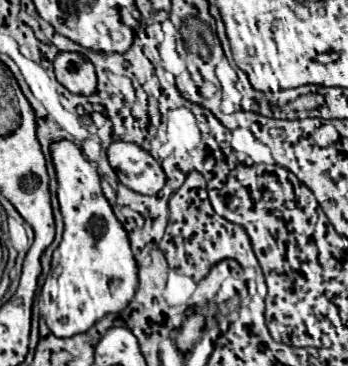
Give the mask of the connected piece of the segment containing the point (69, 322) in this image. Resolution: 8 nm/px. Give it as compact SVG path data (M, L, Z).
M68 139L52 141L52 161L58 177L58 201L64 217L64 235L52 255L50 275L40 293L40 315L56 337L88 331L108 313L122 311L138 287L138 269L128 235L102 195L96 167Z

